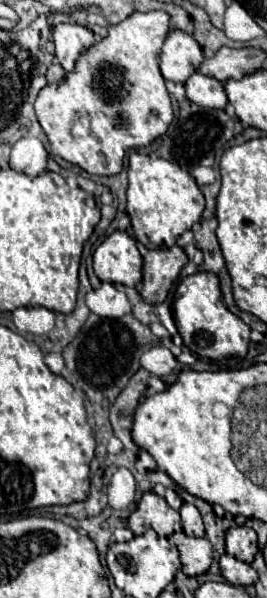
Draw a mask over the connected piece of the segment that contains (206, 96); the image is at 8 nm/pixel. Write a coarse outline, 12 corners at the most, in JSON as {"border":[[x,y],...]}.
{"border":[[195,72],[185,88],[203,108],[225,108],[225,86]]}

